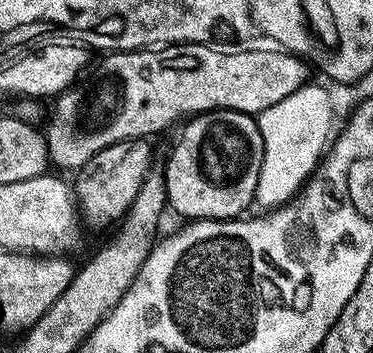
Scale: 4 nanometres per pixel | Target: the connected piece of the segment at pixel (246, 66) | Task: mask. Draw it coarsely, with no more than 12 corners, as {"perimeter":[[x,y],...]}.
{"perimeter":[[283,50],[105,55],[55,101],[51,163],[179,116],[258,118],[311,81]]}

